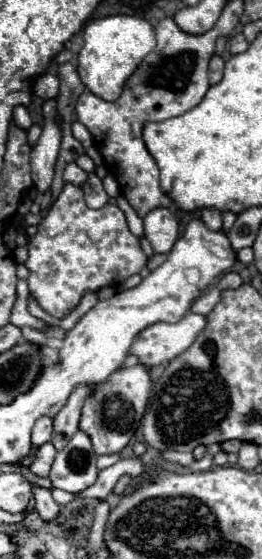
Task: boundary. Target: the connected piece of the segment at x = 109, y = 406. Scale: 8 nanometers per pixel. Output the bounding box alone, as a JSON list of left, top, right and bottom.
[79,364,151,454]

